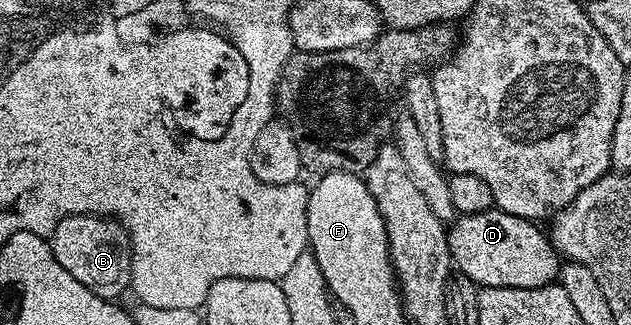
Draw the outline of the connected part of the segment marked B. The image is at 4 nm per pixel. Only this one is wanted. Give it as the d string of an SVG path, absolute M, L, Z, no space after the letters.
M69 215L56 225L52 246L56 261L101 299L117 300L130 287L130 235L117 219L104 215Z

